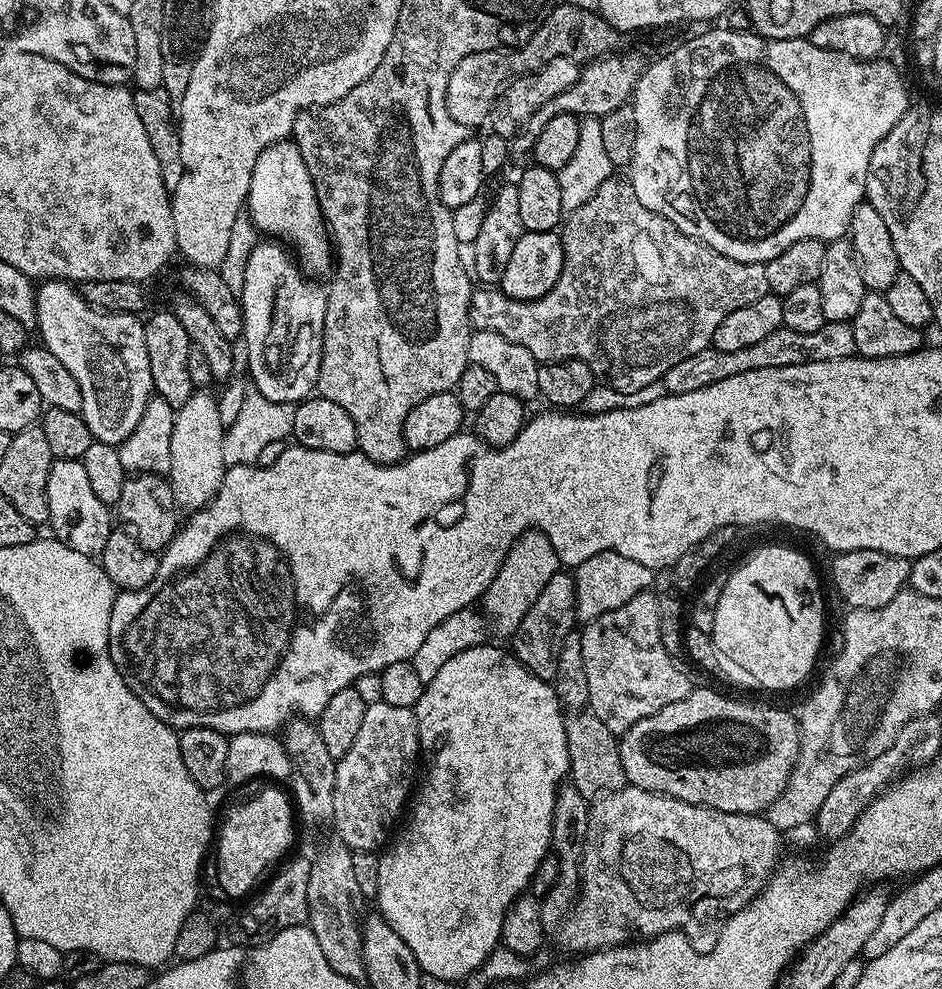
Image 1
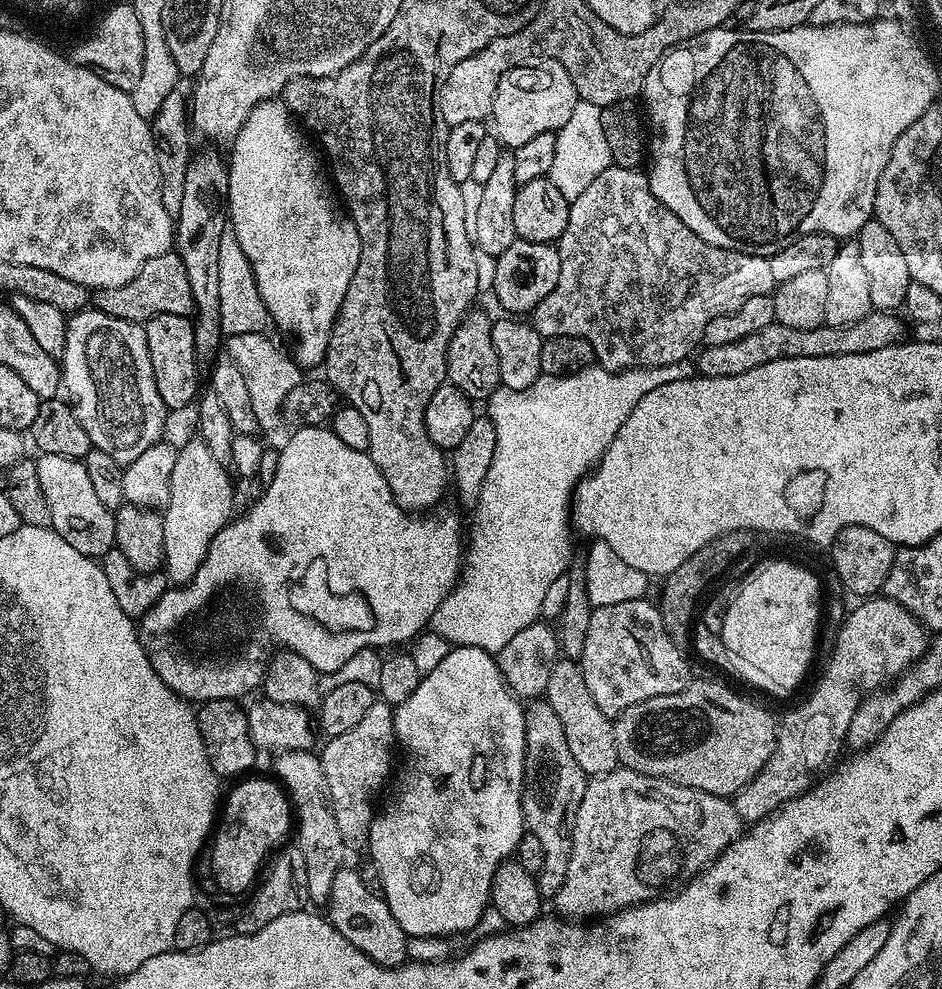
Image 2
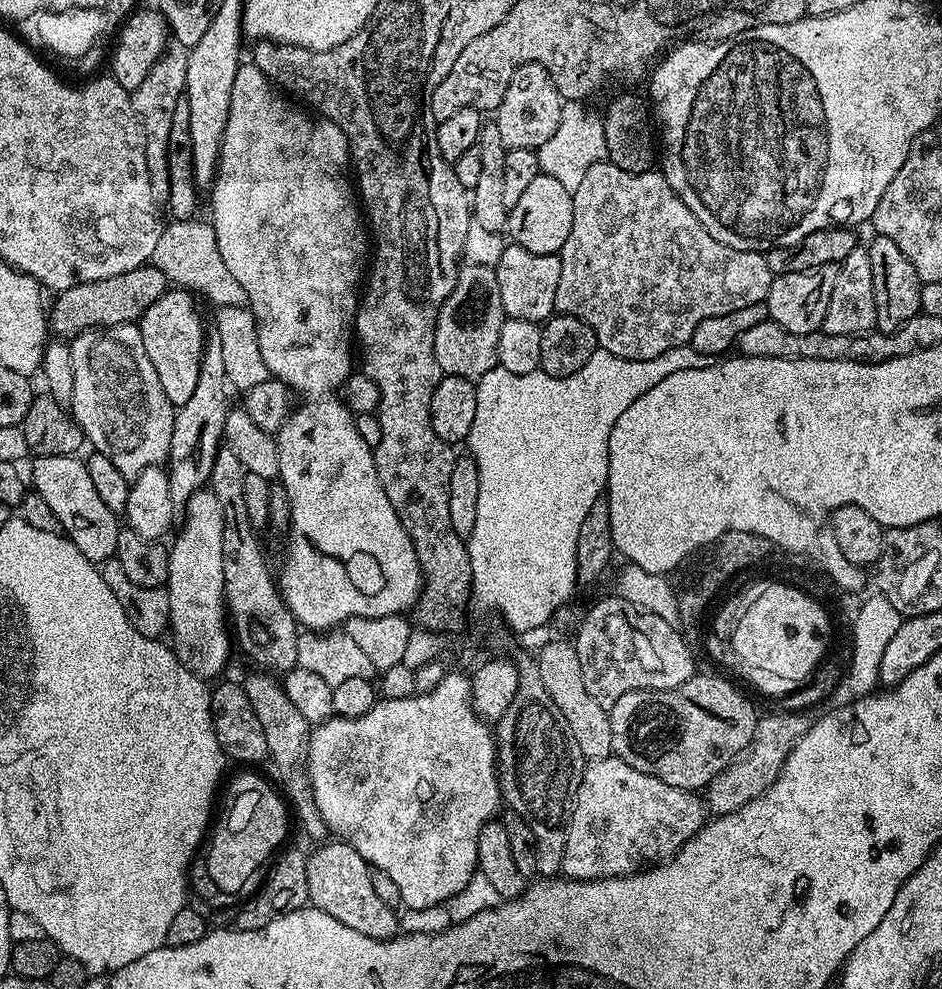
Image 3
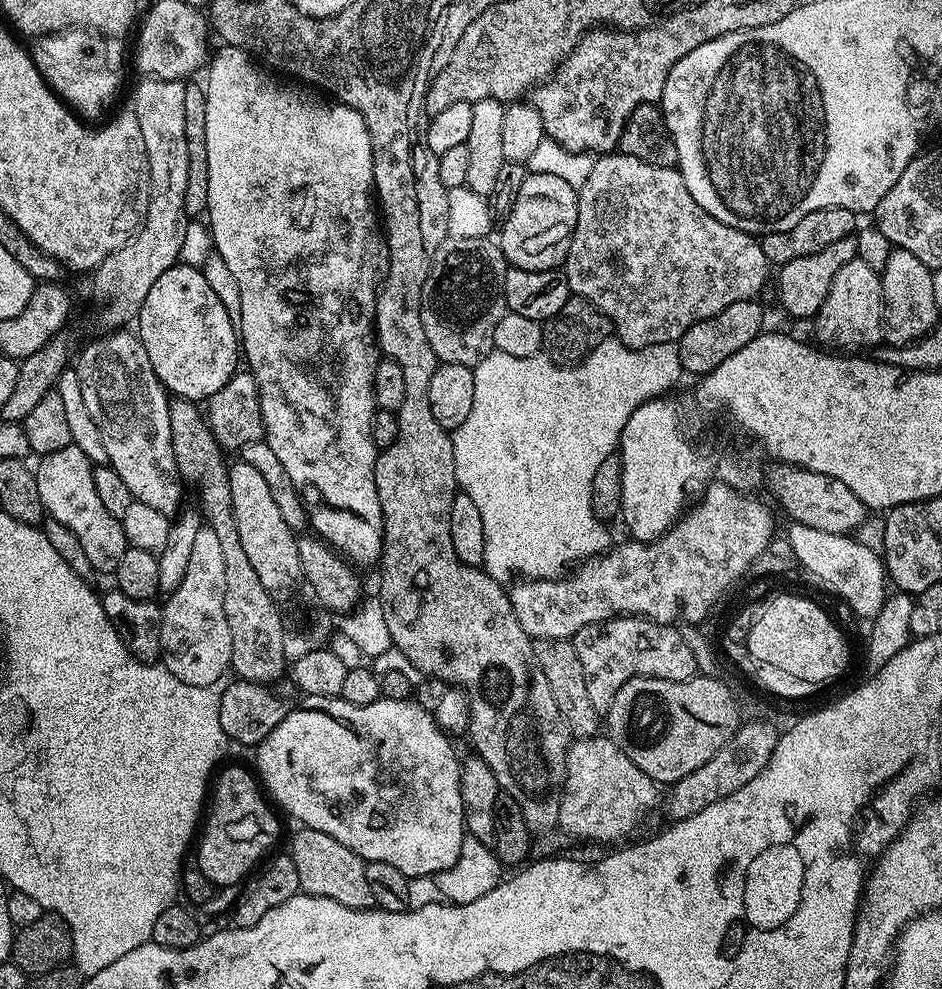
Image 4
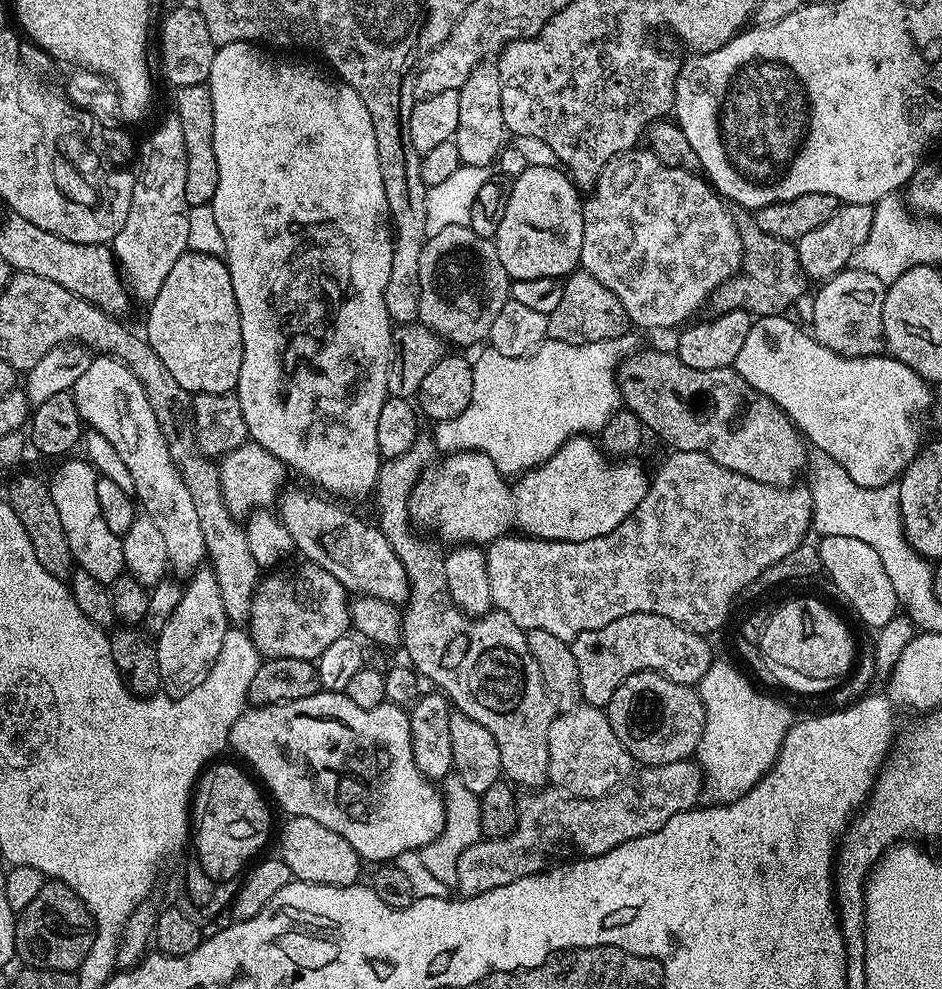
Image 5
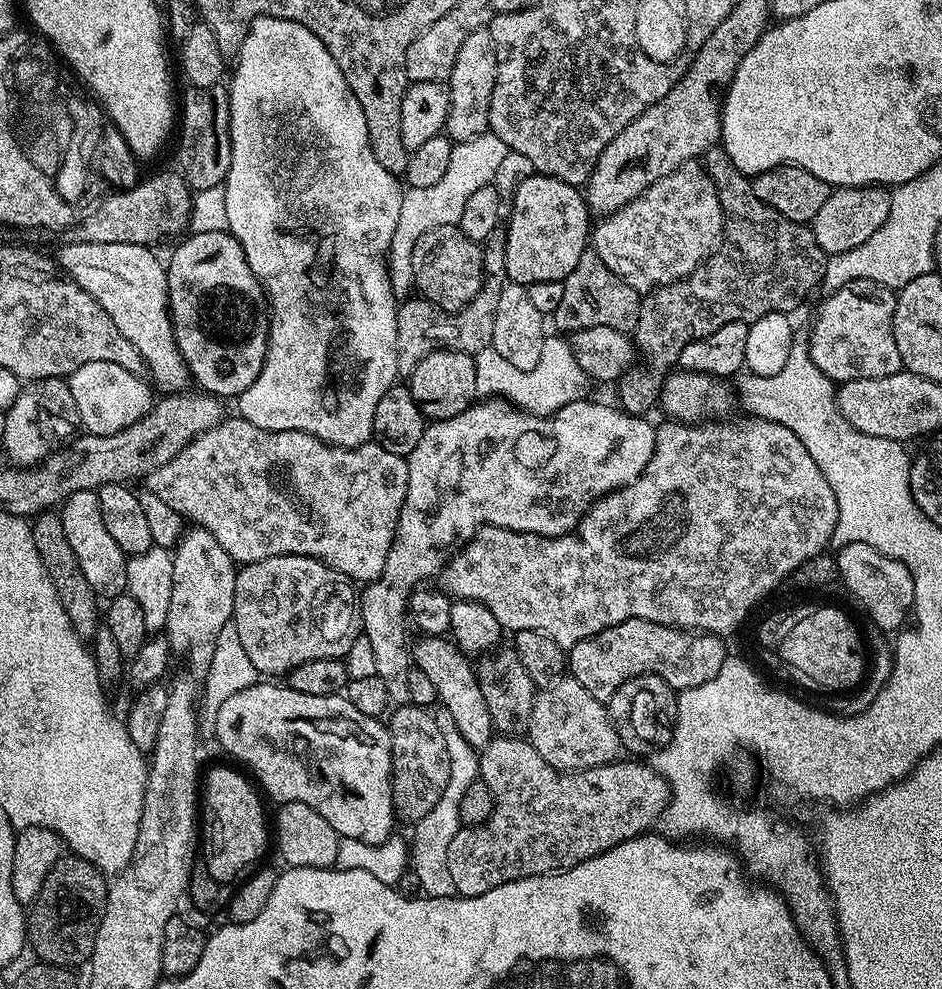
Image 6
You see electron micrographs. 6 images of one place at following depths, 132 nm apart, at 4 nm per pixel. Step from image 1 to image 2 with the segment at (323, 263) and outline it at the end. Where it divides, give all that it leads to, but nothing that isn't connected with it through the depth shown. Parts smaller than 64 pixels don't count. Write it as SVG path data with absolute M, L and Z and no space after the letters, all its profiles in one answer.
M283 99L262 100L254 106L230 144L232 160L230 156L226 216L230 230L238 238L238 246L242 246L242 254L246 254L254 270L258 294L262 294L271 323L281 324L286 331L296 335L294 360L300 368L309 370L315 364L316 367L323 365L342 298L346 298L350 278L354 278L358 266L360 239L352 217L334 195L333 181L317 149L312 149L303 135L305 133L298 127Z

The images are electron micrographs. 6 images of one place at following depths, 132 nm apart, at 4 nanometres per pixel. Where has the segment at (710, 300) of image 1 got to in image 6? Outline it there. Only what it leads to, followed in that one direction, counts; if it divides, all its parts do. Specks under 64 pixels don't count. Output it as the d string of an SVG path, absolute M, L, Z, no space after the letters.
M696 160L687 161L680 169L676 169L673 173L654 182L644 193L638 194L636 198L628 204L622 205L616 212L601 215L596 221L590 232L591 251L596 252L598 258L602 258L602 262L606 262L606 266L610 266L610 270L614 270L614 274L618 274L618 278L622 278L622 282L626 282L626 286L630 286L634 291L641 294L650 293L655 288L661 288L663 284L675 284L685 279L697 266L704 263L720 247L724 235L724 212L720 208L720 199L716 193L716 187L711 176L704 171L703 167Z

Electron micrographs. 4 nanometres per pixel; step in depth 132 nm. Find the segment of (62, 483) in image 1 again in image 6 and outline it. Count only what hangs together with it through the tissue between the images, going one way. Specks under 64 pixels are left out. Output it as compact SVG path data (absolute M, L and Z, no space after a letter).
M95 492L70 494L70 498L64 500L58 511L62 526L66 529L66 538L78 558L78 566L82 566L82 574L86 574L86 582L90 582L97 597L125 595L128 557L120 549L118 542L114 542L113 536L106 531L106 525L102 523L102 509L98 507Z

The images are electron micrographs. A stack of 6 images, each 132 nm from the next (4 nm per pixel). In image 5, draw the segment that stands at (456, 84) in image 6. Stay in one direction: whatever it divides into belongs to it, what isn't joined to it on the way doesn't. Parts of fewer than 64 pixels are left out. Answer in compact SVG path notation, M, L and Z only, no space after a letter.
M496 62L480 64L470 78L458 90L458 130L455 142L458 146L461 165L469 164L488 168L499 157L501 148L505 147L506 129L502 118L502 78L500 66Z

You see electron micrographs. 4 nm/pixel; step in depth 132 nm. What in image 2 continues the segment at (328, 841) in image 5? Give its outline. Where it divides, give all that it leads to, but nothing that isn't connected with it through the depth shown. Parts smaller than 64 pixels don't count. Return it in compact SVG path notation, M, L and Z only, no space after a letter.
M345 866L334 878L334 886L330 886L330 898L326 905L326 918L366 958L378 962L383 968L398 968L408 960L407 942L402 926L390 914L390 906L384 901L380 892L372 892L361 878L355 867Z

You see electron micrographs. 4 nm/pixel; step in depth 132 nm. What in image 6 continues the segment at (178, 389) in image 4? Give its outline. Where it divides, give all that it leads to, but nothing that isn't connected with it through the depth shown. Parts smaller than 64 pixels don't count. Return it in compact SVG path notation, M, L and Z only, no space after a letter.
M231 232L185 235L180 245L166 260L168 274L168 310L172 314L172 329L178 350L186 362L191 379L203 391L221 398L239 397L258 378L268 352L266 293L260 279L250 270L242 246Z

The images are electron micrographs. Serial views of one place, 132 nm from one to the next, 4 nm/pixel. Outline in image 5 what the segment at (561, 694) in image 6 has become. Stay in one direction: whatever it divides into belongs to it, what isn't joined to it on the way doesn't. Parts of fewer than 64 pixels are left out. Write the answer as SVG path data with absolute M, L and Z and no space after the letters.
M581 702L568 712L553 715L548 745L551 787L577 800L600 800L617 791L625 783L624 775L634 767L631 754L610 726L607 711L591 704Z

